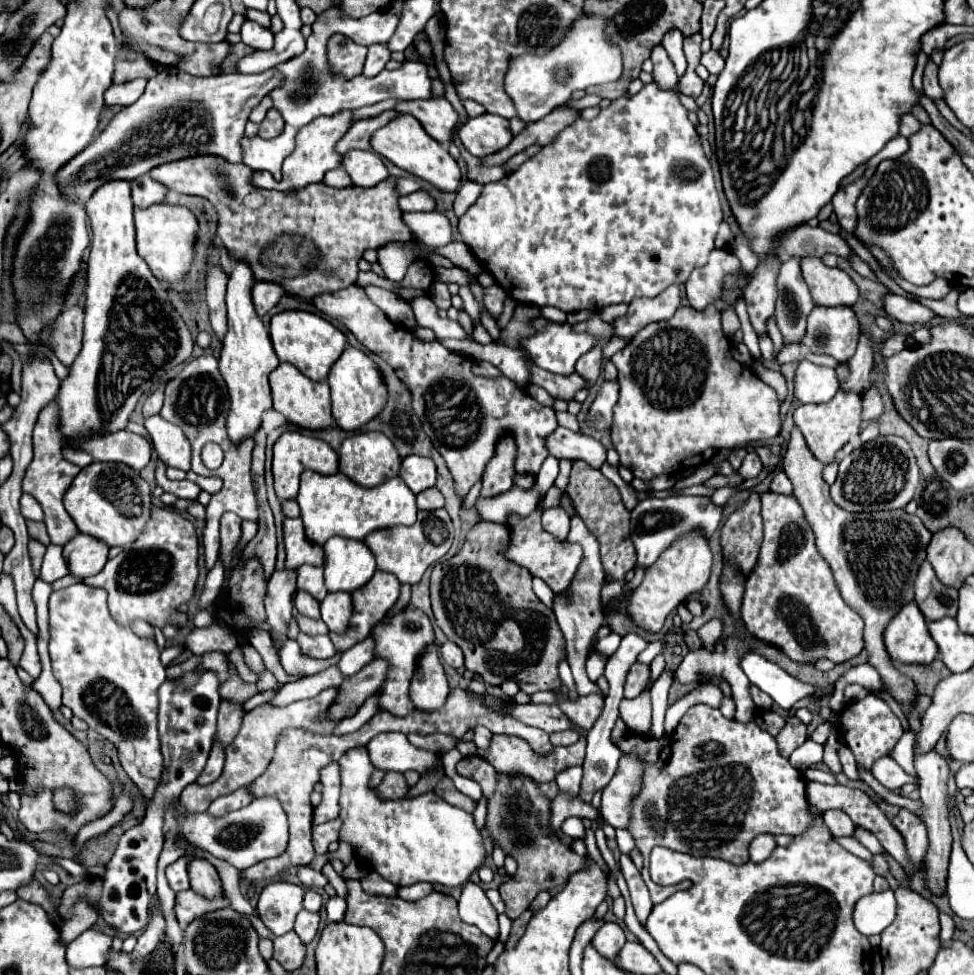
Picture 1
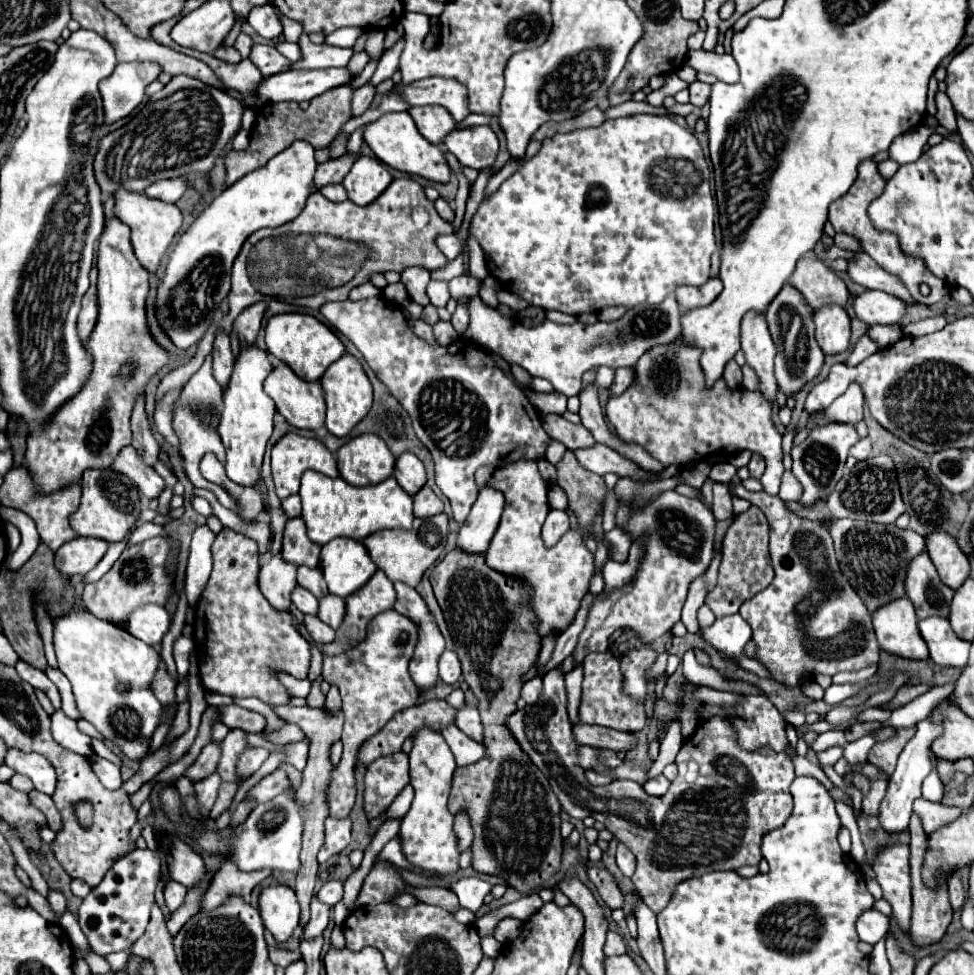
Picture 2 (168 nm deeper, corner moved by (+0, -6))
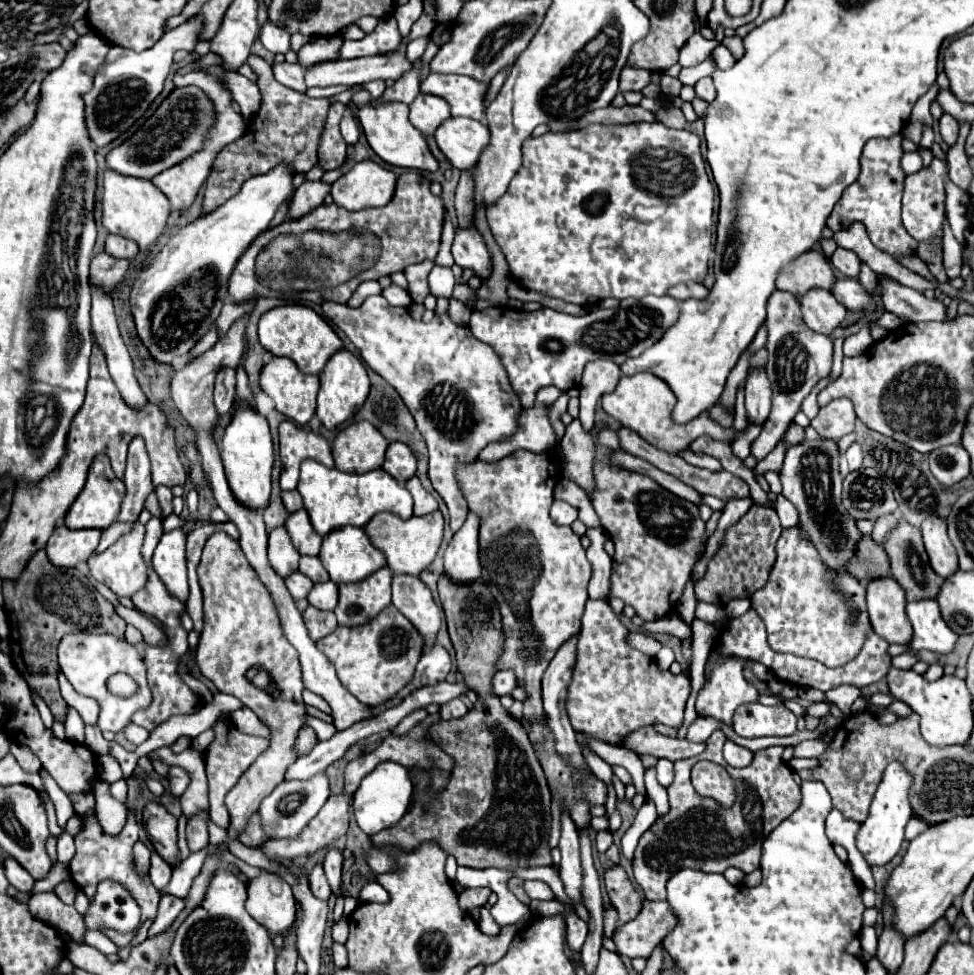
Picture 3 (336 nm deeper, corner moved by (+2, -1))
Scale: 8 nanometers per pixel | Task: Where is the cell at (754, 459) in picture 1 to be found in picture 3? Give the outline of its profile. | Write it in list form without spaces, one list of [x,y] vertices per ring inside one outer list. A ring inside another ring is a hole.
[[[776,290],[770,296],[766,326],[768,326],[766,348],[770,348],[770,360],[766,366],[766,374],[772,384],[772,410],[770,410],[770,416],[768,416],[760,436],[752,444],[752,456],[756,456],[758,460],[762,460],[766,454],[770,454],[774,450],[774,446],[780,442],[780,438],[792,424],[796,412],[800,410],[802,400],[810,394],[812,386],[830,374],[832,354],[834,354],[832,338],[816,334],[810,328],[806,328],[802,314],[798,310],[798,300],[792,294]]]

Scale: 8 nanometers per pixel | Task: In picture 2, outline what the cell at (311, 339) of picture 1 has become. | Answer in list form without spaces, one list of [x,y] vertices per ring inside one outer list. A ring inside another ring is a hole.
[[[284,313],[270,317],[266,325],[266,349],[304,381],[318,381],[324,371],[344,355],[342,341],[316,317],[304,313]]]

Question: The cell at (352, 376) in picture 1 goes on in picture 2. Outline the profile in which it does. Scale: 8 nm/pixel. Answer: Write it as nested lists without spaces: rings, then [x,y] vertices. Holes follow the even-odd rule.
[[[344,353],[334,365],[330,365],[322,377],[326,395],[326,429],[336,437],[346,437],[372,407],[372,385],[366,377],[360,361],[350,353]]]

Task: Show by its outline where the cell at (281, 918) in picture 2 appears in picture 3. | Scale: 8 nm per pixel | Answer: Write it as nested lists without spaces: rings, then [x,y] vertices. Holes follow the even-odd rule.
[[[266,870],[248,882],[246,908],[272,934],[288,930],[296,920],[296,902],[290,884]]]

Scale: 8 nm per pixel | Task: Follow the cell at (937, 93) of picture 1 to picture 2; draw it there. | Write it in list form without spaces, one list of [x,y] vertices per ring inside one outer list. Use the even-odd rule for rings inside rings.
[[[942,91],[936,93],[936,107],[938,107],[938,111],[936,111],[938,123],[940,123],[942,127],[954,131],[954,129],[956,129],[956,113],[954,113],[952,103],[950,103],[950,99],[948,99],[946,93],[942,93]]]

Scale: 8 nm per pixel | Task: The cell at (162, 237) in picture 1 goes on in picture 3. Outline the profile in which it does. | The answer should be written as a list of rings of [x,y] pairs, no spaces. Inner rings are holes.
[[[106,168],[106,172],[104,172],[100,206],[102,206],[100,222],[104,224],[104,228],[112,234],[122,234],[126,238],[136,240],[140,250],[148,248],[150,244],[154,244],[158,240],[158,236],[162,234],[162,230],[166,226],[168,214],[170,214],[170,204],[168,204],[166,196],[158,188],[154,188],[154,184],[150,180],[124,176],[110,168]]]

